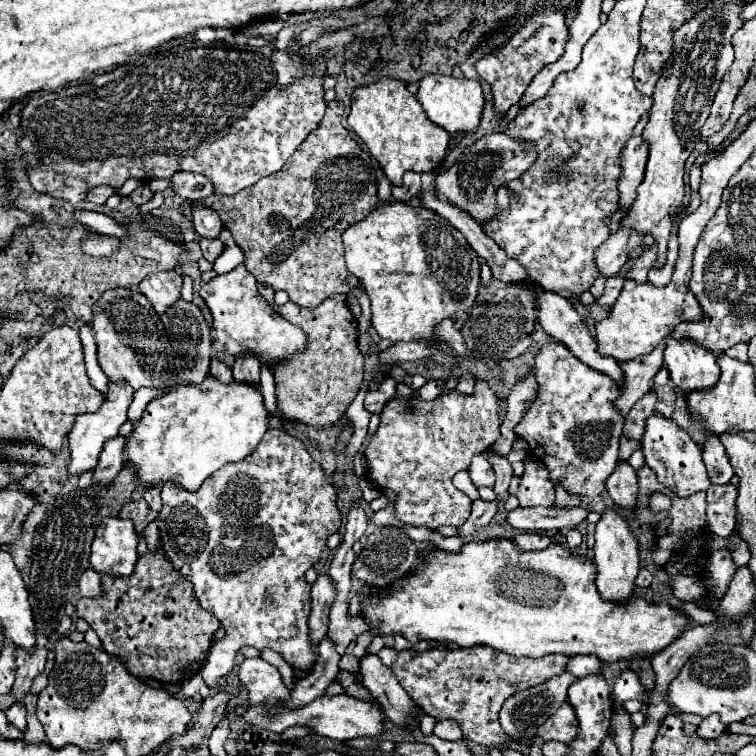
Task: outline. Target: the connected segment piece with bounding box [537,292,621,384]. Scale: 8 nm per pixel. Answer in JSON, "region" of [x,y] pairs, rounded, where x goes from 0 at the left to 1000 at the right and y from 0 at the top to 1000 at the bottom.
{"region":[[[713,386],[713,394],[710,394],[710,423],[716,426],[716,431],[718,431],[718,437],[721,437],[724,442],[729,442],[737,452],[747,455],[769,479],[774,479],[776,484],[782,484],[782,487],[787,487],[787,489],[803,495],[803,497],[808,497],[816,508],[821,505],[821,489],[819,489],[819,484],[816,484],[816,476],[811,476],[811,474],[806,474],[806,471],[795,471],[795,468],[790,466],[787,447],[779,442],[779,437],[776,437],[776,431],[771,429],[766,413],[763,413],[747,394],[742,394],[742,392],[731,389],[731,386]]]}

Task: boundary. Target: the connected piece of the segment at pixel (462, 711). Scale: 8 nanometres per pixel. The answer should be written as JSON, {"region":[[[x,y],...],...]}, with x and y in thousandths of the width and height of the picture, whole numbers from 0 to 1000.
{"region":[[[647,854],[626,857],[570,857],[562,862],[533,860],[517,885],[544,926],[578,952],[599,950],[607,955],[612,974],[636,987],[665,987],[673,981],[657,944],[679,915],[710,907],[726,894],[747,886],[747,868],[731,865],[718,870],[684,870]]]}

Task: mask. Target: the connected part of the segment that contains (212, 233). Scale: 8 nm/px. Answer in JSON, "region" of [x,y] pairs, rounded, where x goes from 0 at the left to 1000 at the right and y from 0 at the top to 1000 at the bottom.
{"region":[[[253,267],[253,283],[255,283],[255,299],[263,312],[269,315],[287,315],[290,304],[295,302],[295,295],[288,282],[282,275],[274,272],[261,272],[261,267]]]}

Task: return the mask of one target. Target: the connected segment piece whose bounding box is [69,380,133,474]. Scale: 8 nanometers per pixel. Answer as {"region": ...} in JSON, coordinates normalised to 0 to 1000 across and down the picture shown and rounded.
{"region":[[[165,503],[144,505],[144,516],[136,521],[136,532],[128,545],[123,548],[102,548],[99,561],[91,569],[91,595],[94,595],[94,611],[91,611],[91,627],[107,627],[118,619],[128,616],[131,598],[136,595],[139,582],[157,574],[160,561],[168,556],[168,537],[176,529],[176,513]]]}

